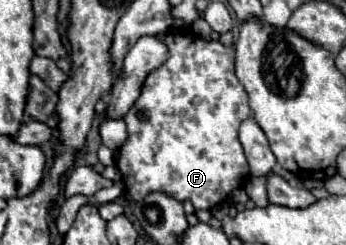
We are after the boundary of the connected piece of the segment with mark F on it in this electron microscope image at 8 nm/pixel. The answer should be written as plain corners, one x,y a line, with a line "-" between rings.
189,27
173,33
159,33
159,39
167,45
169,57
159,69
147,75
139,99
125,117
127,141
119,149
117,167
123,175
127,193
135,201
141,201
149,191
161,191
177,201
189,199
197,211
213,209
225,201
233,189
249,181
249,163
237,139
237,131
241,121
251,115
251,109
247,105
247,91
233,73
235,49
225,47
221,41
207,41

